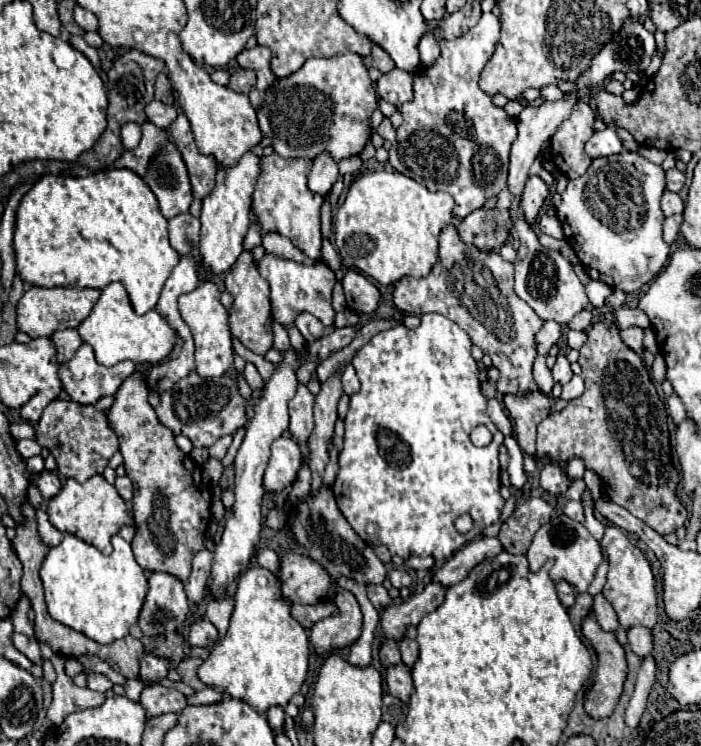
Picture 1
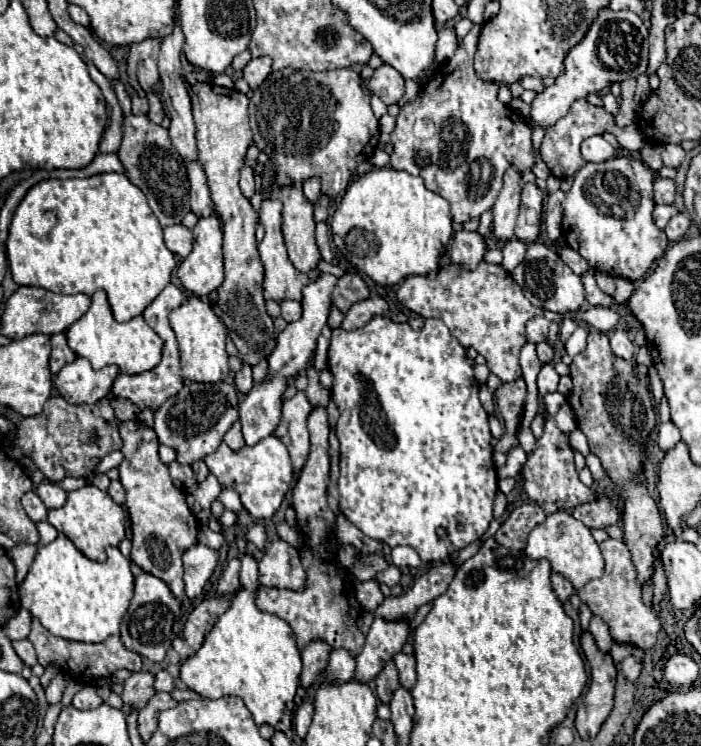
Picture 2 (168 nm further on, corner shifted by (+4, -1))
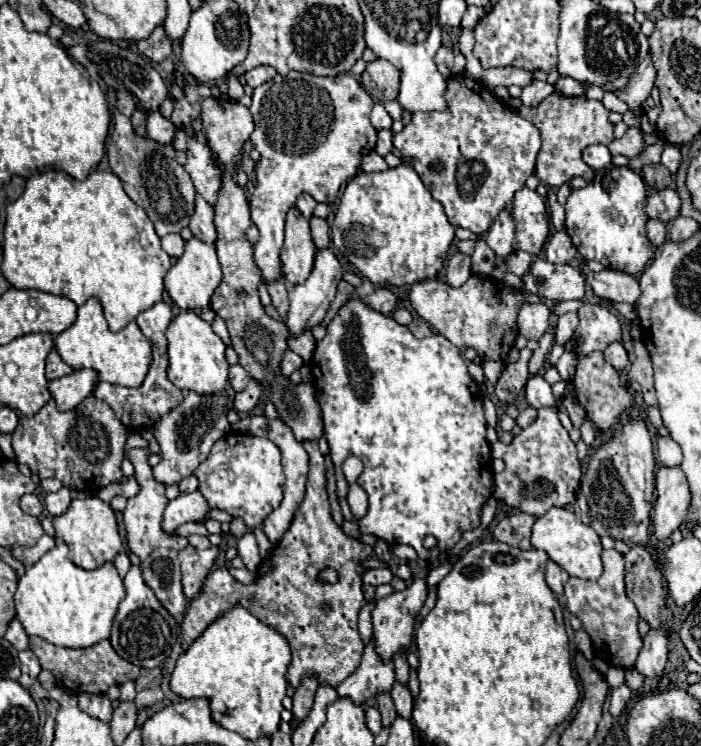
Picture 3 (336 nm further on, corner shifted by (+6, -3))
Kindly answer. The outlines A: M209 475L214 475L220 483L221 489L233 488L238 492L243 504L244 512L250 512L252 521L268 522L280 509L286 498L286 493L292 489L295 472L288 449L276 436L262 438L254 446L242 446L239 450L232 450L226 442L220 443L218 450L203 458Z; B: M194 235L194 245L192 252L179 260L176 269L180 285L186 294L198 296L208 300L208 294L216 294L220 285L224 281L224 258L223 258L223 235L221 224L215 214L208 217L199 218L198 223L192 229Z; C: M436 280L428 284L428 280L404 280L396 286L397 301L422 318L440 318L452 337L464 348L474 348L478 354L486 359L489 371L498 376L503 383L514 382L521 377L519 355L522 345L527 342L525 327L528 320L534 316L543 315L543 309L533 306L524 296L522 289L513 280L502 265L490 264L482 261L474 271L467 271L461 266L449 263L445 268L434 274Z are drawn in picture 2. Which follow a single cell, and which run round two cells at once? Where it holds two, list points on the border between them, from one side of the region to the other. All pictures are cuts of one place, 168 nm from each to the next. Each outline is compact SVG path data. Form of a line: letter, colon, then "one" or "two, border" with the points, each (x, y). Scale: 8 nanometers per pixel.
A: one
B: one
C: one

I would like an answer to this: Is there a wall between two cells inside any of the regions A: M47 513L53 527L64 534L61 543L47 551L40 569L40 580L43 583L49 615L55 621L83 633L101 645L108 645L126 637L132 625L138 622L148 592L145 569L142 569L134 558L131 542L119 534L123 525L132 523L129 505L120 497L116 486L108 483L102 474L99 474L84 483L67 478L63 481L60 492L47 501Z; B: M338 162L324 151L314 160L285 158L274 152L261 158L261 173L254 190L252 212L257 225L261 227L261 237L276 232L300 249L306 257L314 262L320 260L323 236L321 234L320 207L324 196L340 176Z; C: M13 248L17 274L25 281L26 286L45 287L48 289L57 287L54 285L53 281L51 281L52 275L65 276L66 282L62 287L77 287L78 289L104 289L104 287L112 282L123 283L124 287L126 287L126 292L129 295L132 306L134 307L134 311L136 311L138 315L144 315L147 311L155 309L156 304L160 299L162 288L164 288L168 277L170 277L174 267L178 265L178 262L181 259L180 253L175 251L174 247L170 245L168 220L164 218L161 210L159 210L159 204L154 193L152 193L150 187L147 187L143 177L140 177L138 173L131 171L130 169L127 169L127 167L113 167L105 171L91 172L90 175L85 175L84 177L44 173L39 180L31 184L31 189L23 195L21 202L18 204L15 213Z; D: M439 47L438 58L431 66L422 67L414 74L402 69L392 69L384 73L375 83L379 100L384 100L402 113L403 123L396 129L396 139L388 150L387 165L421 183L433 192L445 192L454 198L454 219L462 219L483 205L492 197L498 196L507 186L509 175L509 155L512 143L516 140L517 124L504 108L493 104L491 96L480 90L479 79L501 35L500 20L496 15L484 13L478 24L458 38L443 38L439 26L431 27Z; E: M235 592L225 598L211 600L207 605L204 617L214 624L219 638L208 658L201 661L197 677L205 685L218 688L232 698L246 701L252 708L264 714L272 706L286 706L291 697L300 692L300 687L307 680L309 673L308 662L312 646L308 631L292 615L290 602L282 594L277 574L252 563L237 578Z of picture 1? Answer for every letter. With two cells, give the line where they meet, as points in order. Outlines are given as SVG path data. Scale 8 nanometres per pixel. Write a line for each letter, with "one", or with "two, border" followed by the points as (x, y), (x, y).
A: two, border (64, 534), (75, 534), (105, 554), (112, 549), (110, 539), (118, 534)
B: two, border (312, 160), (306, 183), (313, 192), (323, 196)
C: one
D: two, border (413, 74), (413, 97), (398, 108)
E: two, border (231, 596), (233, 609), (229, 617), (227, 631), (219, 642), (215, 644)

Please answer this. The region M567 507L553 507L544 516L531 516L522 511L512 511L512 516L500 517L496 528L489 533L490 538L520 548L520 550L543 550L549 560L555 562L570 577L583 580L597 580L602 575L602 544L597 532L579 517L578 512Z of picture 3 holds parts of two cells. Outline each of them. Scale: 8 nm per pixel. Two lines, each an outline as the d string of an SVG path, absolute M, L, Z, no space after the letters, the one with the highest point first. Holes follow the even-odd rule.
M553 507L537 517L532 526L530 543L532 549L543 550L548 554L549 560L555 562L560 569L566 571L570 577L583 580L597 580L602 575L603 563L601 562L602 544L597 532L579 517L578 512L567 507Z
M512 511L512 516L500 517L496 528L489 533L490 538L520 548L520 550L531 550L530 543L532 526L536 523L537 516L525 514L522 511Z

